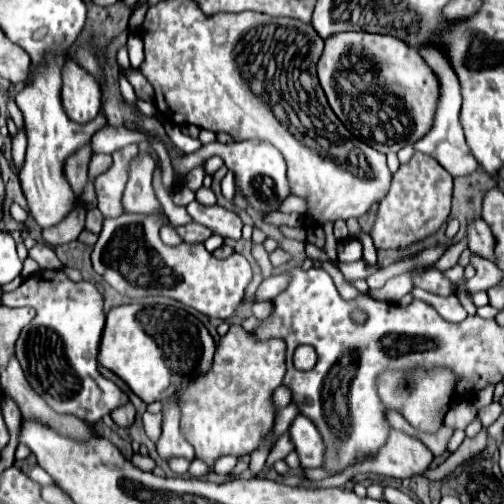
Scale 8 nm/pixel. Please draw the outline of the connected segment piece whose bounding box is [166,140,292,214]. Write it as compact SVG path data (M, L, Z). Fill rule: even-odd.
M244 140L244 142L234 142L234 144L212 142L202 146L195 153L182 155L175 148L166 147L166 149L174 171L182 175L186 175L192 168L202 165L213 155L222 156L228 170L234 174L234 184L238 188L238 194L244 196L244 200L248 202L248 206L254 212L260 212L260 214L276 212L280 208L280 204L292 194L290 186L288 186L288 178L286 178L286 162L284 162L282 154L268 142L260 142L260 140Z

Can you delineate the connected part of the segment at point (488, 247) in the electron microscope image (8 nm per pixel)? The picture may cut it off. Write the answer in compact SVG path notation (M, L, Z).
M482 218L468 222L466 238L468 238L468 248L472 252L492 260L492 232L488 230L488 224Z

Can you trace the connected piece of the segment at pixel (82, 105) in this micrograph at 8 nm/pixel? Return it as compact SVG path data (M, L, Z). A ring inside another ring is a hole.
M72 60L62 68L62 106L76 124L88 124L100 110L100 86Z

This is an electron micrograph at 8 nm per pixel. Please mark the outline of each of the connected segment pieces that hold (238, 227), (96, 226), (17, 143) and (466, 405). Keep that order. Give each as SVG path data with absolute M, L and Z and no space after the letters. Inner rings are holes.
M194 202L194 222L202 222L208 226L214 234L239 240L242 236L243 222L230 210L224 210L217 204L203 206Z
M98 208L88 210L85 220L85 229L95 233L100 234L103 226L104 217Z
M18 128L16 136L12 138L12 160L20 168L24 162L24 152L26 152L26 130Z
M462 400L462 402L458 402L458 404L454 404L454 406L450 408L450 412L446 414L444 424L450 426L450 428L454 428L454 430L456 430L456 428L464 430L474 418L476 418L476 408L472 406L472 402Z

